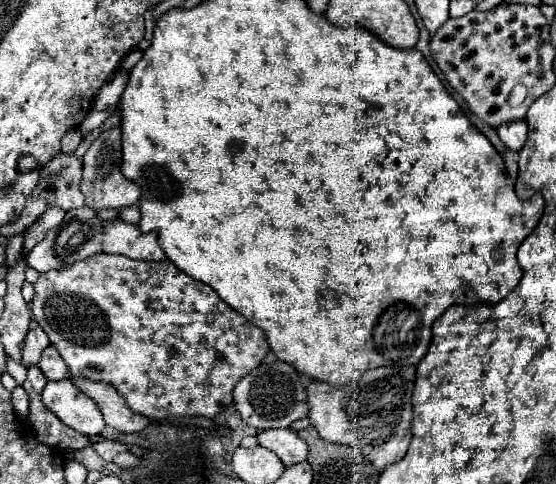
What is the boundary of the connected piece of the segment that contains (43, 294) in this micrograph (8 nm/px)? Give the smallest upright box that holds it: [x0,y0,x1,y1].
[31,253,269,419]

